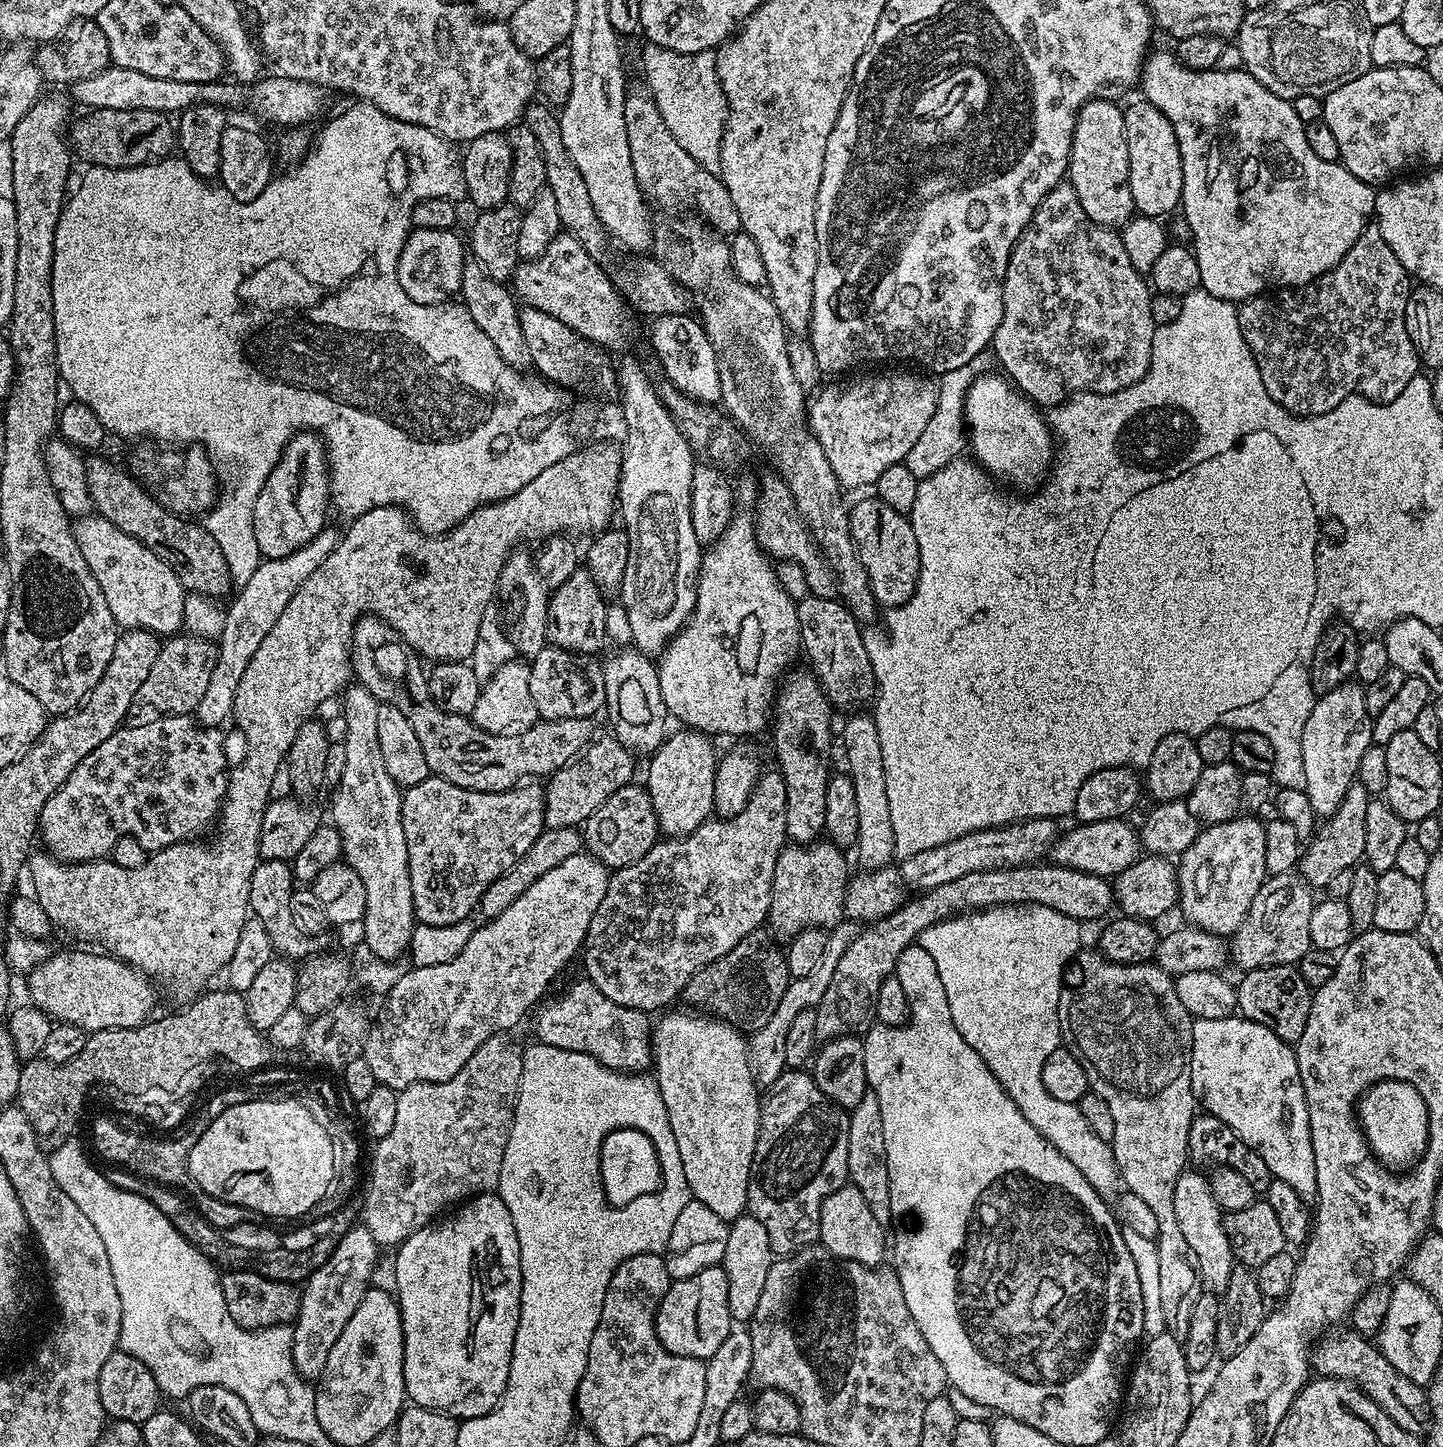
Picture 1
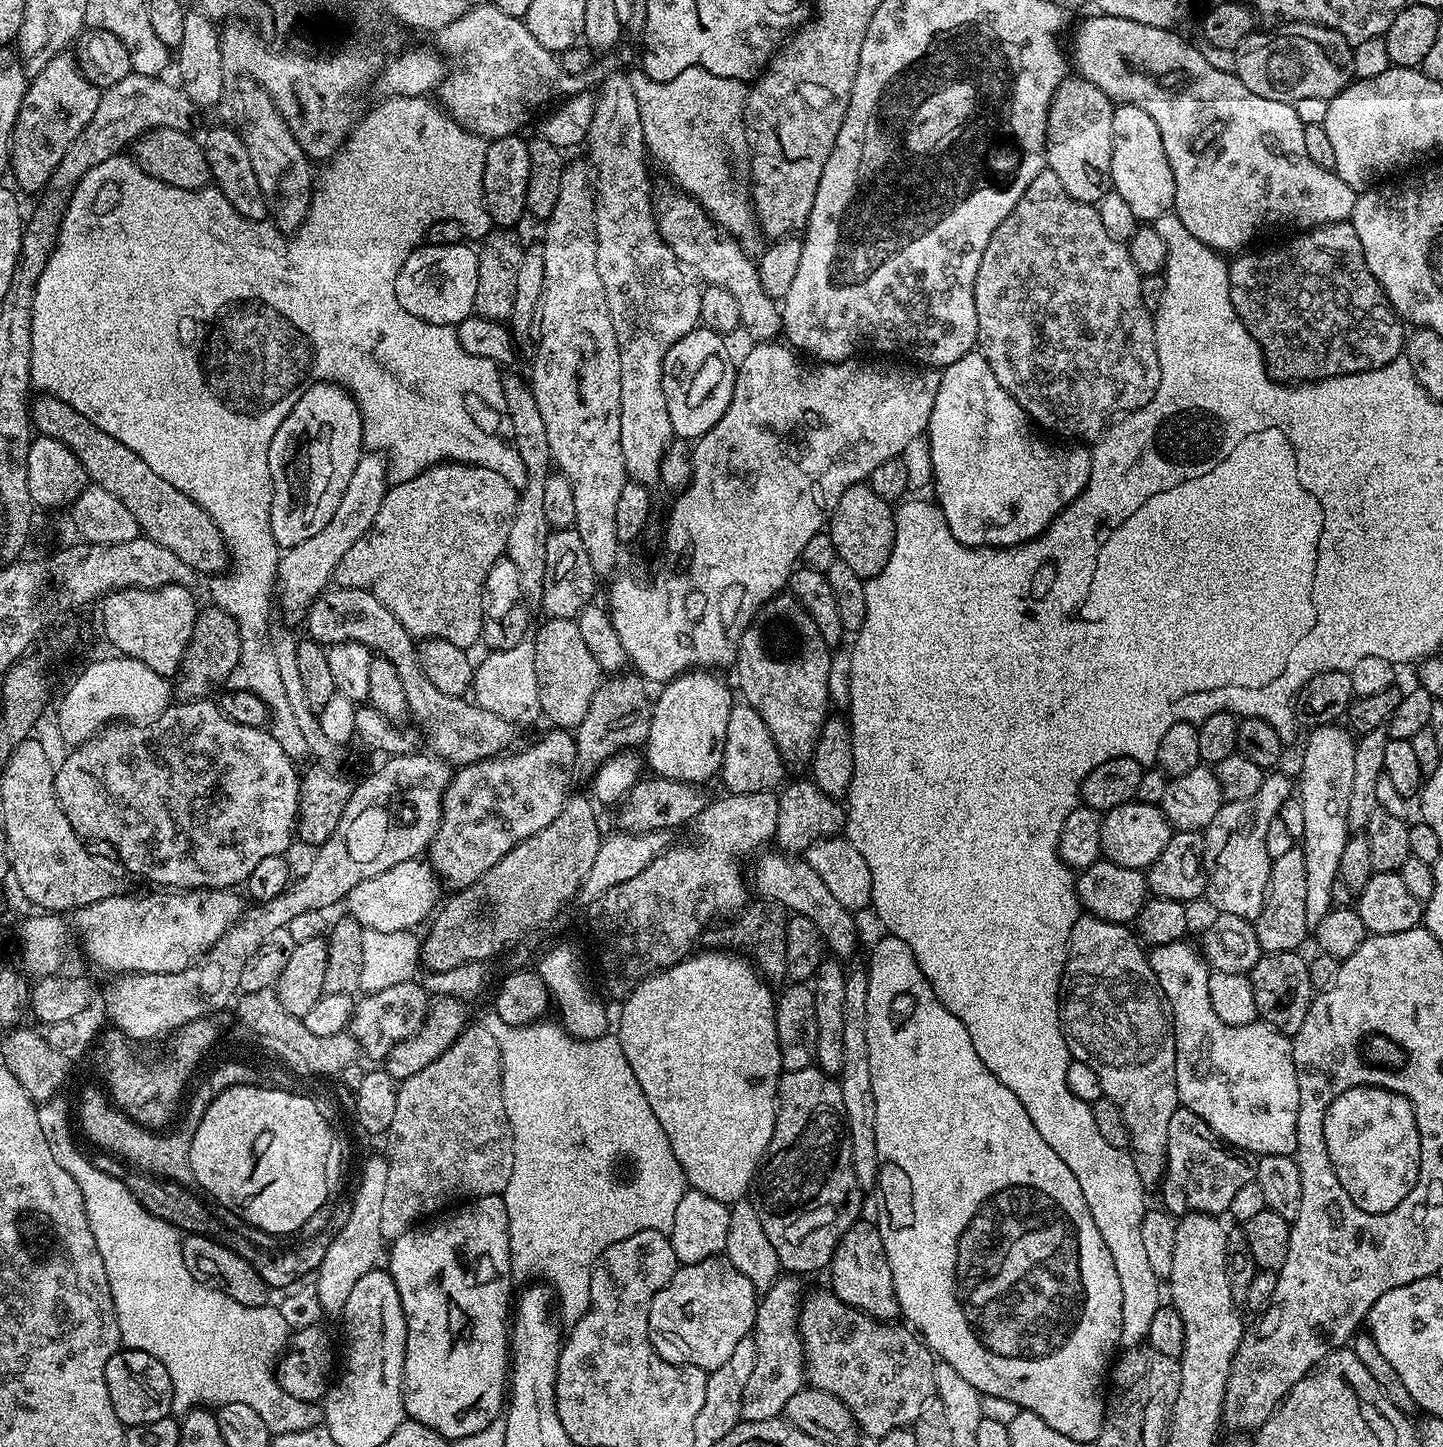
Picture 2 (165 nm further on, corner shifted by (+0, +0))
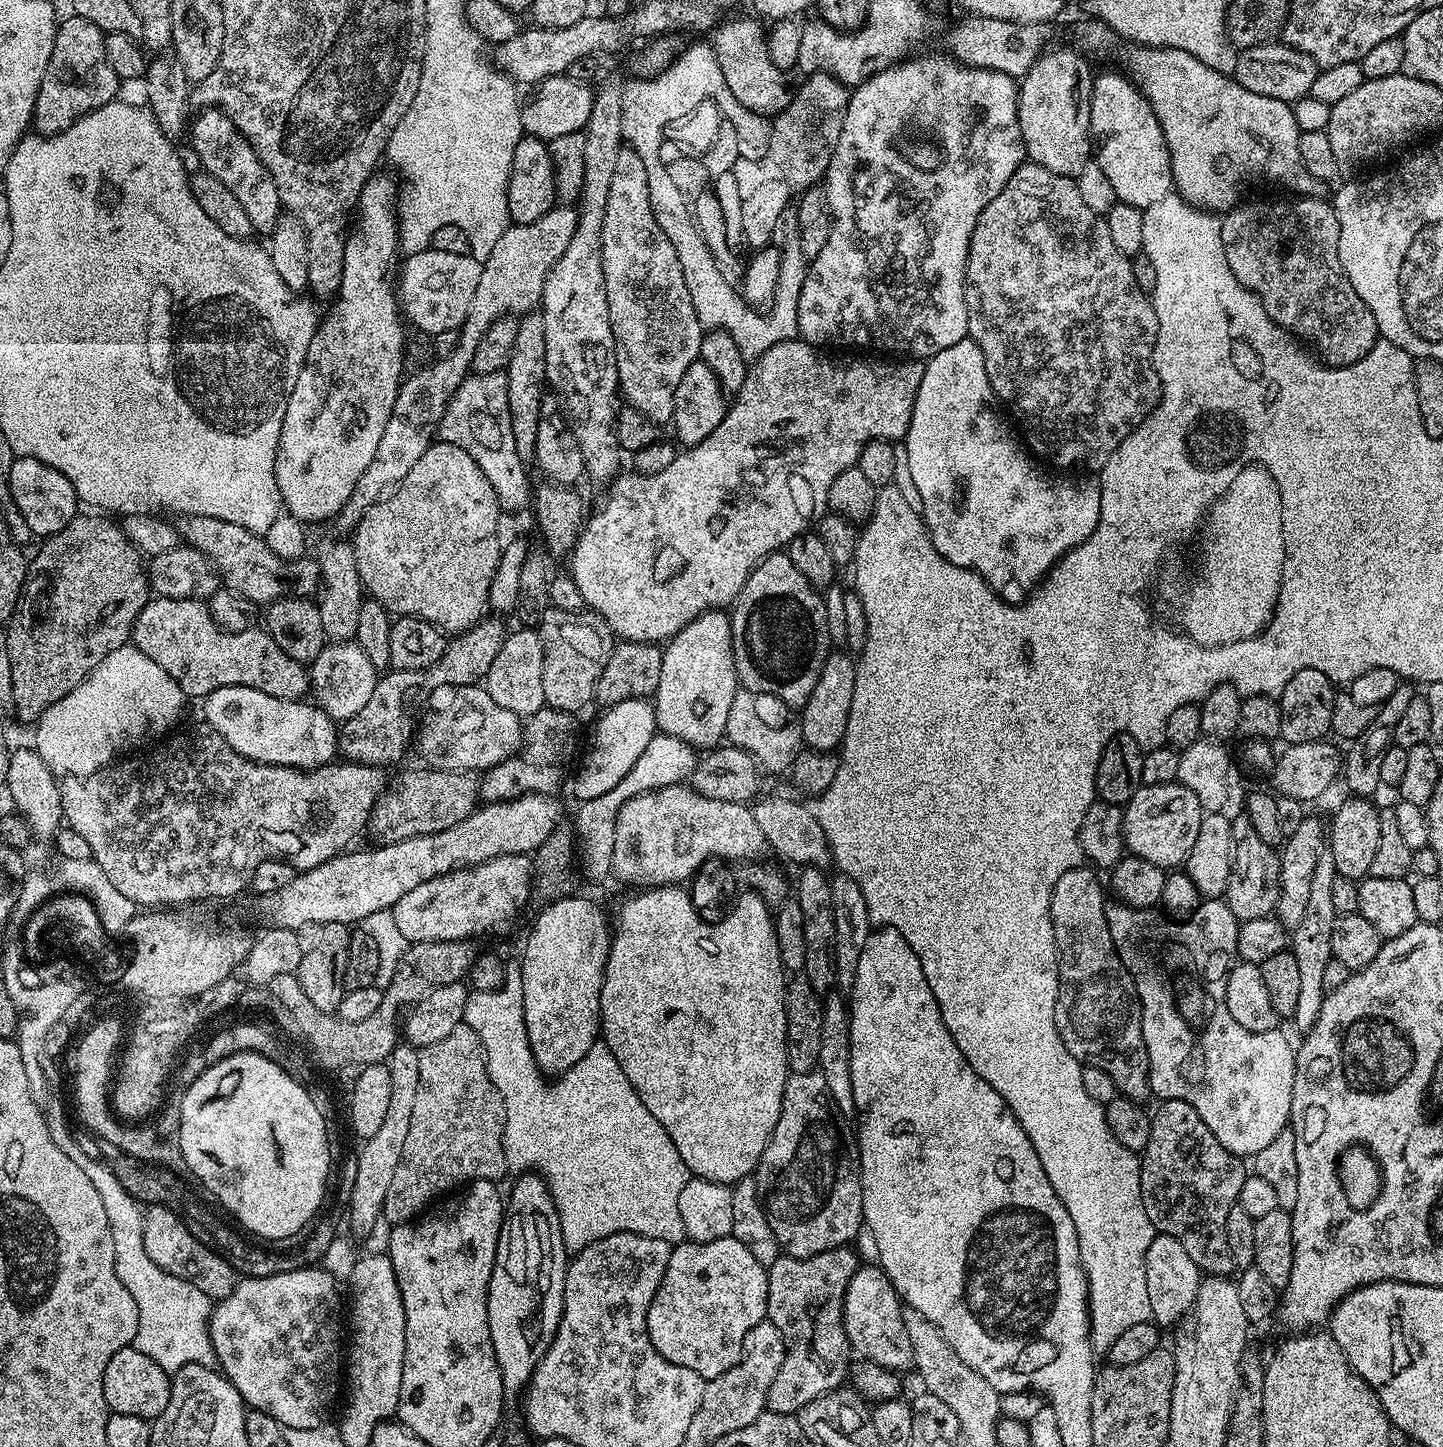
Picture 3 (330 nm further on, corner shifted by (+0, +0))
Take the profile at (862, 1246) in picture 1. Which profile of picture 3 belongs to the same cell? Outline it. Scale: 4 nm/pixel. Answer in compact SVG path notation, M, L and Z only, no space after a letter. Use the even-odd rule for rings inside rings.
M875 1263L857 1267L844 1291L844 1329L848 1347L861 1361L877 1364L897 1374L913 1367L912 1343L902 1322L905 1305L884 1269Z

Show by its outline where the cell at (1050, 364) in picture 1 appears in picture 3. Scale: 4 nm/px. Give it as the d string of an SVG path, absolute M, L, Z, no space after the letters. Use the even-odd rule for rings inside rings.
M1031 162L1021 164L1020 168L1014 170L1014 174L1010 174L1010 180L1006 182L1006 186L1002 186L1002 194L998 194L998 198L994 198L994 202L990 202L990 206L986 206L986 210L982 210L982 214L978 214L978 222L974 226L974 232L970 238L968 261L966 262L966 272L964 274L964 297L966 298L966 314L968 315L968 336L982 350L984 361L986 362L986 374L990 378L993 397L995 397L1001 405L1004 403L1012 407L1012 412L1016 415L1016 420L1020 423L1021 430L1024 431L1024 436L1022 435L1023 443L1030 449L1033 457L1047 462L1053 469L1080 470L1076 468L1093 468L1093 470L1099 470L1103 468L1106 461L1110 458L1110 454L1114 454L1114 450L1118 450L1118 446L1121 442L1124 441L1124 439L1155 410L1157 404L1160 403L1160 393L1162 391L1160 387L1160 373L1157 372L1155 366L1152 365L1152 355L1154 354L1156 335L1158 334L1156 311L1152 305L1149 293L1142 291L1138 286L1138 282L1134 282L1134 270L1132 269L1131 259L1127 256L1123 256L1118 250L1118 246L1114 246L1114 242L1110 239L1107 219L1105 219L1101 213L1090 210L1090 206L1086 206L1086 202L1082 202L1082 198L1078 195L1078 186L1073 177L1054 174L1050 170L1046 170L1042 166Z

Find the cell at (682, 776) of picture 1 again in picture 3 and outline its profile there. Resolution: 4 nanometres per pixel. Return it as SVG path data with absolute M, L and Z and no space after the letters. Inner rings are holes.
M724 610L703 612L667 641L662 651L662 674L658 678L654 697L657 729L661 733L681 739L696 750L711 750L717 747L725 739L726 718L730 714L730 706L734 703L734 694L738 691L729 613Z

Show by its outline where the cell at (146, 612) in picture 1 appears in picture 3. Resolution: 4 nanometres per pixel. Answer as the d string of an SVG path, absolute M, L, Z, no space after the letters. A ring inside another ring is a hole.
M149 599L147 606L140 611L134 622L131 643L138 650L142 650L146 658L158 662L158 666L162 666L162 670L166 670L166 674L170 674L170 678L178 682L188 698L203 698L222 686L250 686L266 694L274 694L274 698L287 700L305 699L310 692L309 669L290 658L286 650L282 650L282 646L278 646L278 642L274 642L274 638L263 627L253 626L241 632L223 631L214 622L207 603L202 600Z

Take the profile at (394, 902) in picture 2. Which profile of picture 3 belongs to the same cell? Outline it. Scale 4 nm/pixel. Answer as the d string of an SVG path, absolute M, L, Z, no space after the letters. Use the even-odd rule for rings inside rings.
M527 855L499 856L485 864L476 864L472 868L459 868L457 872L447 872L445 876L430 878L422 886L414 886L410 894L402 894L390 910L394 923L413 944L427 940L468 940L480 936L483 932L504 932L520 916L520 911L528 904L528 895L534 892L534 864Z

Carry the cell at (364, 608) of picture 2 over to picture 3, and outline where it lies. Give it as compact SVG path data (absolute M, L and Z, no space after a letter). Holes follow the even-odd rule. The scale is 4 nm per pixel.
M184 516L178 524L178 531L183 543L196 548L220 573L223 587L232 592L242 594L242 598L250 598L257 606L267 606L276 600L284 599L284 584L292 580L291 591L297 596L312 598L317 595L322 583L315 559L283 560L267 545L261 533L251 532L234 522L226 522L222 518L209 516Z

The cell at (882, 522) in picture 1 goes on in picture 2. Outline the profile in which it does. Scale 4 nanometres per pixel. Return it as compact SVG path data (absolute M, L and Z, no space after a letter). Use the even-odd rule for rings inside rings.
M861 482L850 486L842 498L838 498L838 506L834 506L832 517L828 520L826 531L834 542L834 550L837 557L854 574L865 578L877 576L886 566L890 558L890 550L894 546L894 530L896 529L896 518L891 503L878 494L867 482Z

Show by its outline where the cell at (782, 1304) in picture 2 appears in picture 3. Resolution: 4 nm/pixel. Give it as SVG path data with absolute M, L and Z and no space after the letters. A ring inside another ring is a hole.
M845 1246L835 1248L834 1250L826 1250L822 1254L814 1254L810 1258L794 1258L787 1254L782 1254L773 1264L767 1265L768 1273L768 1310L767 1319L772 1321L774 1326L778 1326L778 1330L784 1336L784 1361L778 1370L778 1378L774 1378L774 1382L770 1382L770 1392L768 1394L767 1411L777 1412L778 1414L793 1415L802 1410L802 1406L806 1406L806 1402L814 1402L814 1398L818 1398L822 1394L834 1391L835 1388L841 1387L849 1379L850 1376L850 1349L848 1347L848 1339L846 1338L846 1330L844 1329L844 1291L850 1282L850 1278L856 1272L858 1261L852 1253L851 1247Z

